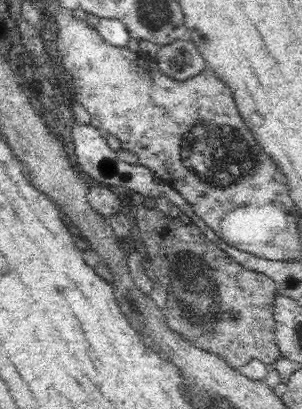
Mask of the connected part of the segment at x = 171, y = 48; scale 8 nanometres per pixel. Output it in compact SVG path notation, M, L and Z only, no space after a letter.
M189 38L160 47L155 59L164 75L178 81L187 81L206 67L202 54Z

